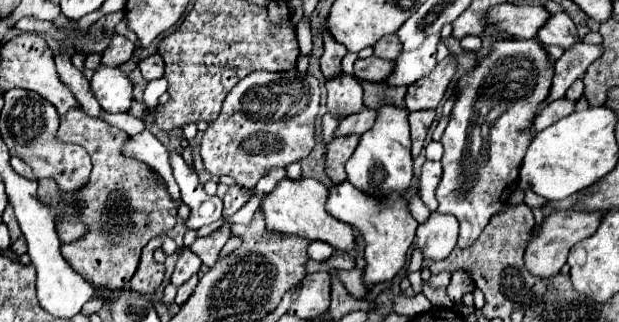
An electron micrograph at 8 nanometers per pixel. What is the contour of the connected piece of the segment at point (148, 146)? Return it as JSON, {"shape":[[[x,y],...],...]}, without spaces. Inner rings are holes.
{"shape":[[[143,131],[143,133],[135,135],[135,137],[131,137],[129,143],[125,145],[125,153],[127,153],[127,157],[141,155],[143,163],[147,163],[149,167],[153,167],[155,171],[161,173],[167,187],[171,189],[173,199],[179,199],[179,185],[175,183],[175,177],[171,173],[167,149],[151,131]]]}

